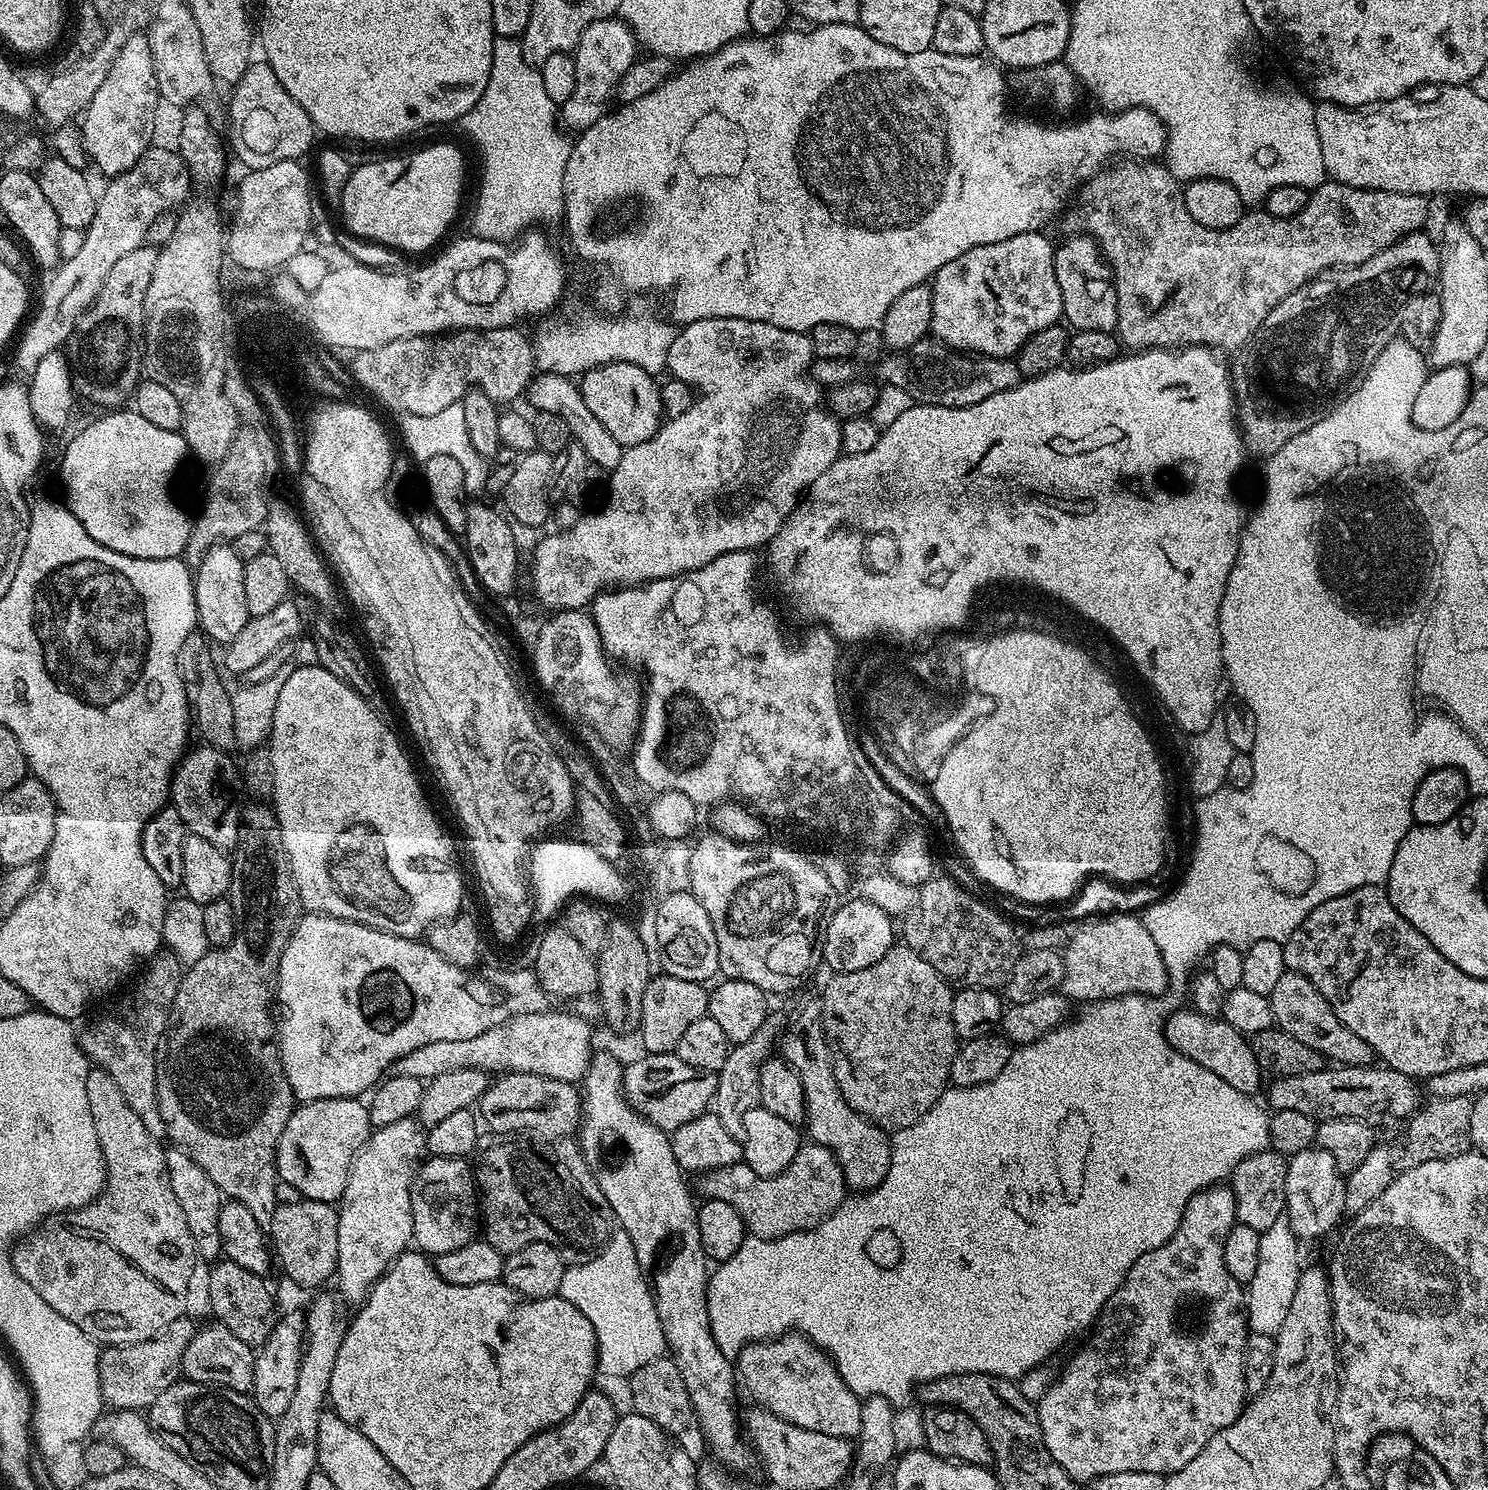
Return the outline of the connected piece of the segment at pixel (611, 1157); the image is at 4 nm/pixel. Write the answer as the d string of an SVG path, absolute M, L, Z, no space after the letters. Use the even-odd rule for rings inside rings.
M597 1051L593 1055L592 1060L588 1064L588 1072L584 1075L582 1081L582 1127L578 1132L578 1143L580 1150L584 1154L584 1160L588 1163L588 1170L591 1179L594 1181L595 1187L602 1190L602 1194L606 1198L606 1202L612 1208L612 1215L615 1223L619 1225L623 1232L630 1238L630 1242L634 1246L634 1254L638 1258L638 1266L640 1271L645 1273L650 1281L652 1289L652 1300L656 1303L656 1313L660 1319L660 1325L664 1331L664 1343L667 1351L670 1353L673 1362L678 1366L678 1370L682 1370L682 1382L686 1382L686 1390L690 1394L690 1402L692 1403L692 1411L695 1419L698 1421L698 1428L704 1431L704 1440L708 1443L708 1448L717 1456L719 1463L725 1469L737 1470L736 1468L748 1468L754 1464L754 1452L750 1447L747 1439L742 1435L742 1416L738 1411L736 1413L736 1388L738 1384L738 1376L734 1371L729 1357L718 1346L718 1342L714 1340L712 1327L710 1326L710 1314L708 1313L708 1277L710 1275L710 1264L704 1255L704 1247L700 1241L698 1234L698 1218L696 1217L697 1201L692 1201L692 1196L688 1193L688 1184L685 1173L681 1172L678 1162L674 1158L674 1150L672 1149L672 1141L669 1133L663 1132L656 1124L652 1124L648 1119L639 1112L635 1112L629 1106L628 1101L624 1098L624 1064L621 1061L616 1061L608 1052Z

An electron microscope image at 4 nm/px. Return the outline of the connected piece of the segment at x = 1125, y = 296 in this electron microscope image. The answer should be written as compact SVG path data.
M1156 162L1149 164L1152 164L1149 168L1140 168L1137 172L1131 172L1128 168L1114 169L1115 167L1099 172L1097 176L1080 185L1074 199L1067 205L1062 216L1062 221L1064 220L1065 226L1069 228L1067 230L1069 233L1083 234L1095 240L1111 267L1112 279L1116 281L1116 297L1118 298L1116 332L1121 345L1128 350L1147 350L1149 348L1179 350L1197 346L1213 350L1221 350L1220 348L1235 350L1259 330L1266 314L1270 314L1270 310L1274 310L1274 306L1278 306L1278 302L1282 302L1282 298L1286 298L1295 288L1301 288L1306 282L1310 282L1316 277L1319 272L1327 272L1329 268L1337 266L1349 268L1352 264L1366 262L1366 258L1374 258L1374 254L1386 250L1386 246L1398 242L1404 236L1409 236L1411 232L1421 231L1425 227L1424 223L1428 220L1429 201L1423 196L1402 194L1401 192L1371 192L1369 188L1351 188L1345 184L1325 182L1317 186L1309 195L1303 210L1290 218L1273 220L1269 212L1248 210L1234 226L1230 226L1226 230L1210 230L1206 226L1194 222L1194 218L1190 218L1190 210L1186 210L1181 181L1177 180L1167 167L1160 165L1159 168Z

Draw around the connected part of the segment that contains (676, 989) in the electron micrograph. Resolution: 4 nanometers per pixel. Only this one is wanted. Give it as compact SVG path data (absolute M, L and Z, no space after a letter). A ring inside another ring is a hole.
M667 974L653 975L646 986L646 994L642 994L642 1022L638 1039L644 1043L643 1051L675 1052L690 1022L698 1022L698 1018L708 1015L708 994L709 989L701 981L674 978Z

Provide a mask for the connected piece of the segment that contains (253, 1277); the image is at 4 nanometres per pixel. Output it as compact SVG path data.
M227 1258L217 1259L209 1268L212 1269L208 1272L208 1300L212 1303L213 1314L216 1315L213 1317L219 1323L224 1324L226 1330L230 1330L230 1334L236 1335L237 1338L242 1338L242 1342L246 1342L253 1350L260 1349L270 1338L278 1319L276 1300L272 1297L271 1290L268 1289L267 1283L269 1281L263 1276L246 1270L243 1266L238 1266L238 1262Z

